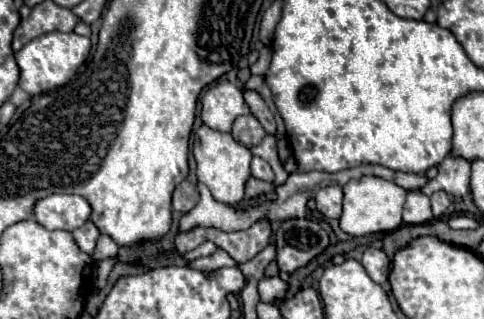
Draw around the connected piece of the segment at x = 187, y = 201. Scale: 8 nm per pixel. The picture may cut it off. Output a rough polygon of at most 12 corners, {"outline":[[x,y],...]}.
{"outline":[[190,181],[174,189],[174,211],[188,213],[198,203],[198,189]]}

